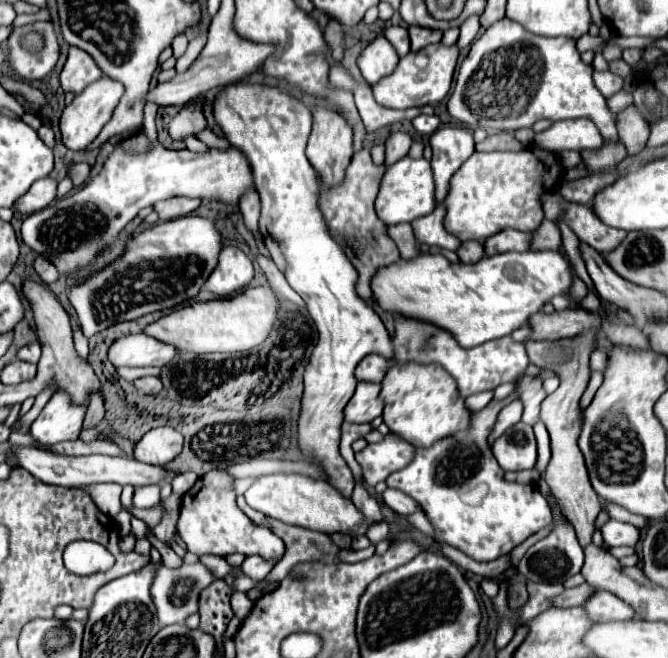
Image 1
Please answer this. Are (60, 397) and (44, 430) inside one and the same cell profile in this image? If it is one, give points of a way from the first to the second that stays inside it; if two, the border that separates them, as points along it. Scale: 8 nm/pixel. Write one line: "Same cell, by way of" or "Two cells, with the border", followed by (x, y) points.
Same cell, by way of (51, 425)

